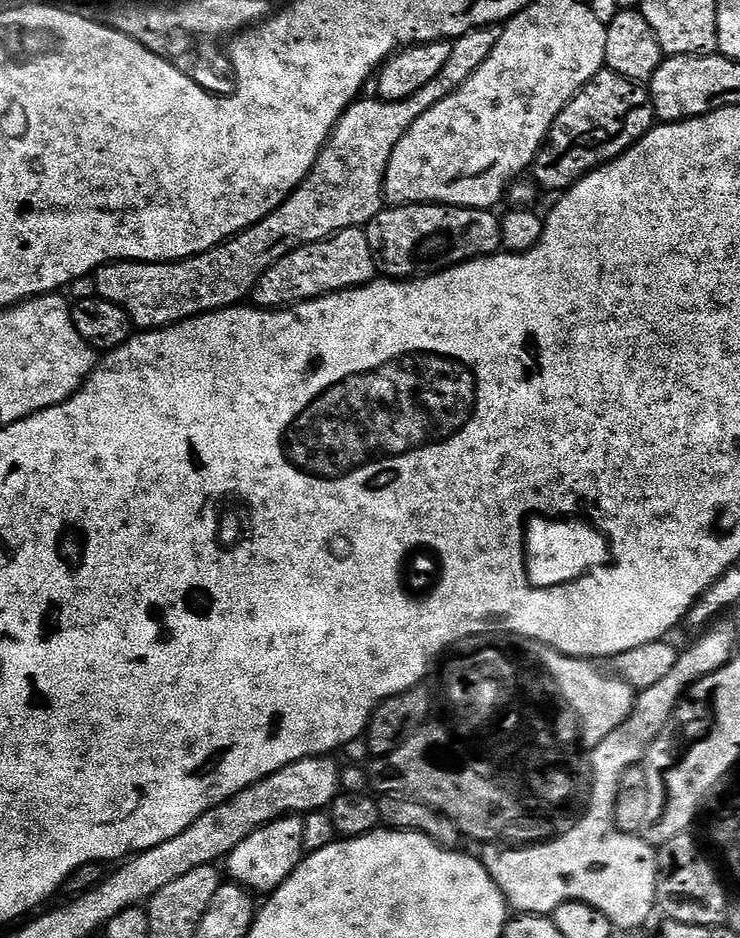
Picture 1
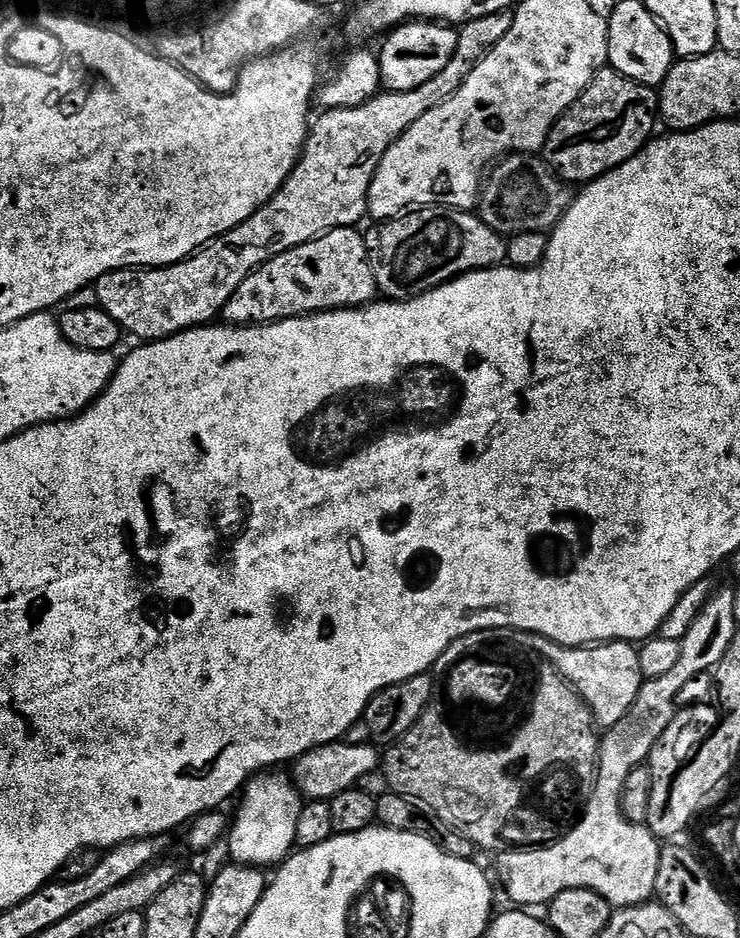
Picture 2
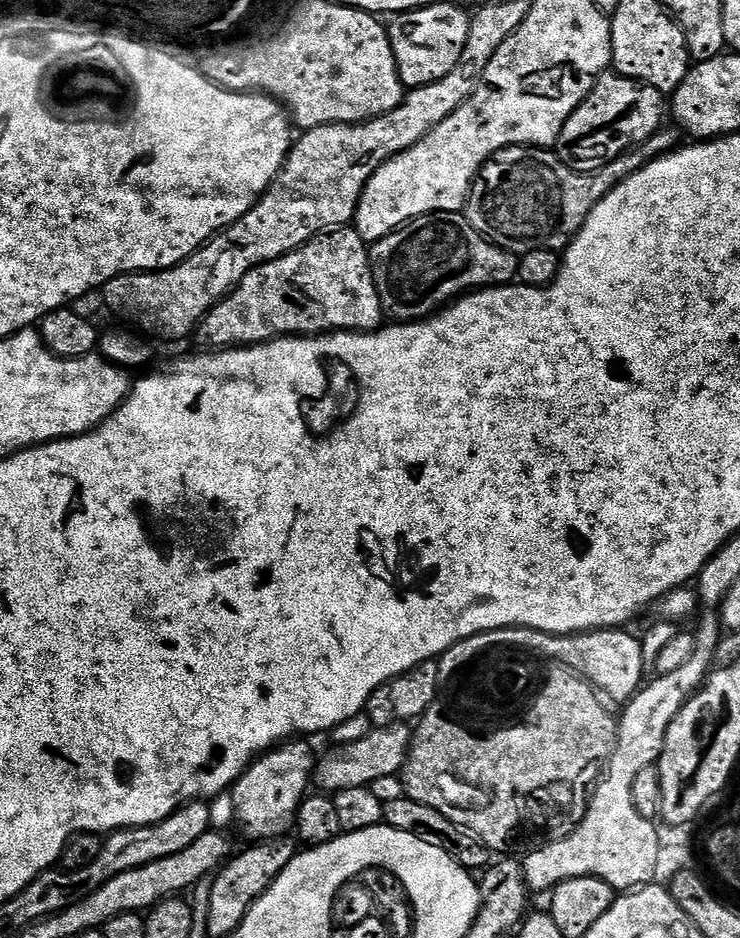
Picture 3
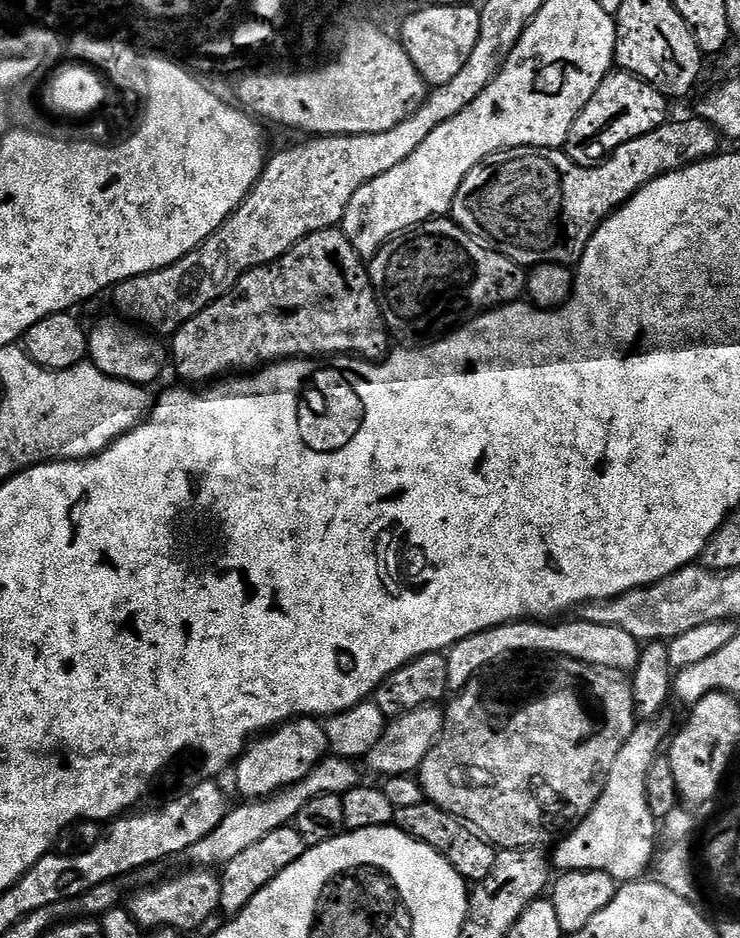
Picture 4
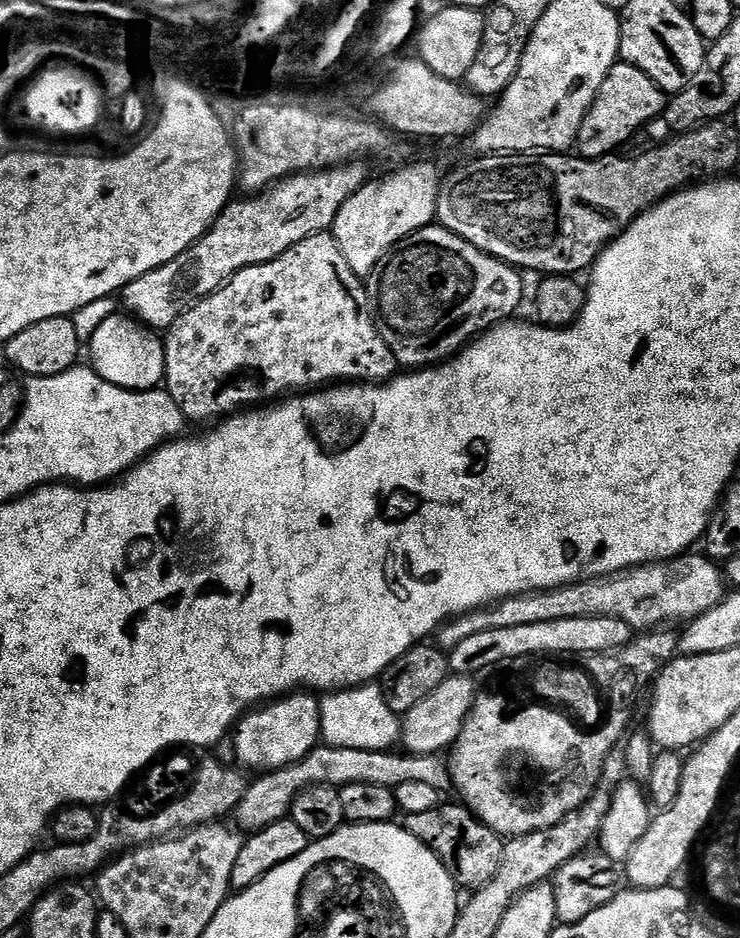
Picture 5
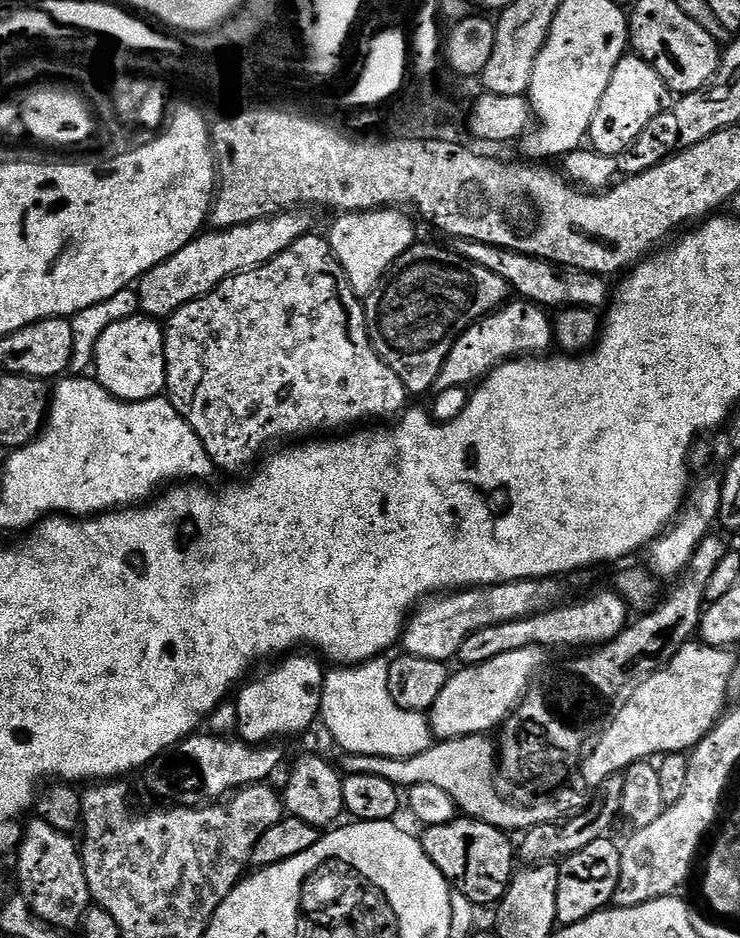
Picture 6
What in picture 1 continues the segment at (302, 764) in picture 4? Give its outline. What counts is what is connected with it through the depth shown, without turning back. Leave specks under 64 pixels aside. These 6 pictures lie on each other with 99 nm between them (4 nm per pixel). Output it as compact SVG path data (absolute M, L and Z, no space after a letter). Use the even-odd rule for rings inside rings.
M283 816L281 820L270 822L258 830L254 830L245 840L238 842L234 850L226 858L228 872L235 883L253 893L271 894L280 887L286 878L304 859L304 843L302 842L303 819L299 816Z

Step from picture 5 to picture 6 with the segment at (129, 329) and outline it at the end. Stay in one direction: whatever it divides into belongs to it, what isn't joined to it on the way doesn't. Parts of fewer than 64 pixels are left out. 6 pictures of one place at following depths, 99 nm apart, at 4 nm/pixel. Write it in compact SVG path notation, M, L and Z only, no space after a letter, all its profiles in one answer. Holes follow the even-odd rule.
M137 314L106 329L98 338L94 378L102 387L120 400L154 400L166 388L166 358L164 357L164 328L161 321Z

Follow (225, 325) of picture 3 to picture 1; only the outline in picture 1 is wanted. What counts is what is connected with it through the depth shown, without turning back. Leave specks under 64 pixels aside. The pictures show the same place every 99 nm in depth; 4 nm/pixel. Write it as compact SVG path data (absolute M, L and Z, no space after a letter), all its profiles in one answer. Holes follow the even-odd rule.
M363 227L347 228L341 232L335 232L333 236L327 236L325 240L319 240L313 244L303 244L298 250L278 258L262 278L252 288L250 300L258 308L286 308L293 304L301 304L304 300L313 300L316 296L326 296L329 292L345 292L348 288L361 288L364 284L377 279L378 269L374 262L374 254L370 254L370 242L367 231Z

